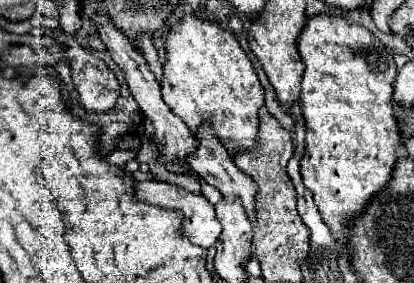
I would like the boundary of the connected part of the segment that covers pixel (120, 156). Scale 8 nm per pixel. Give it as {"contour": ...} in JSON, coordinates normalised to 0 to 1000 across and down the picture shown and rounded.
{"contour":[[[331,523],[326,530],[283,530],[283,537],[268,537],[258,565],[283,587],[302,587],[302,572],[312,572],[312,558],[326,558],[326,551],[331,551]]]}

